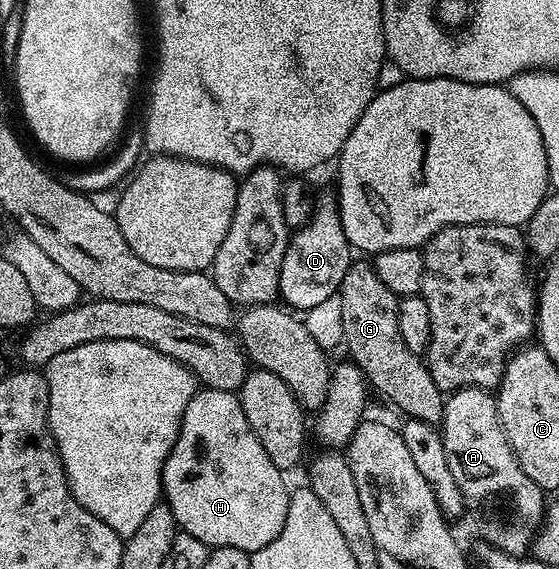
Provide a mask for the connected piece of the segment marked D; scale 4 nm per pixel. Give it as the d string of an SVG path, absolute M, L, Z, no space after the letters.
M324 195L320 200L315 200L314 207L308 224L289 238L280 270L279 298L284 298L283 302L289 308L300 313L337 294L346 269L354 261L353 248L348 246L348 238L342 229L337 200Z

